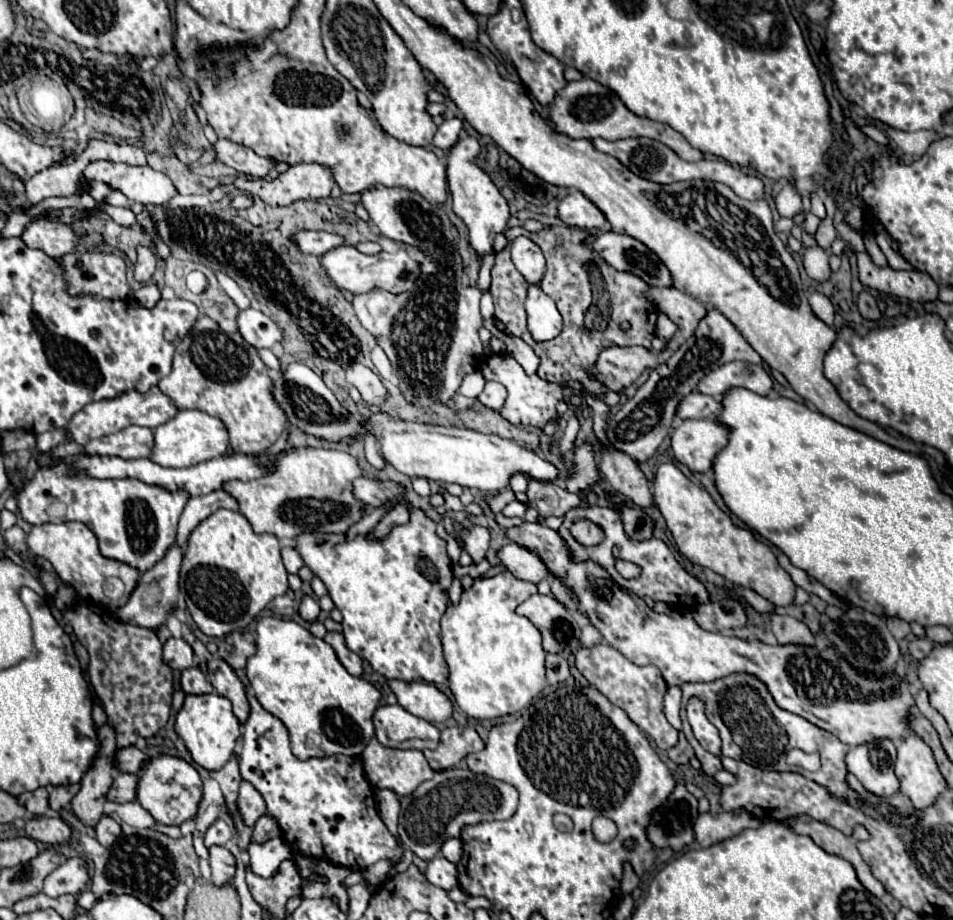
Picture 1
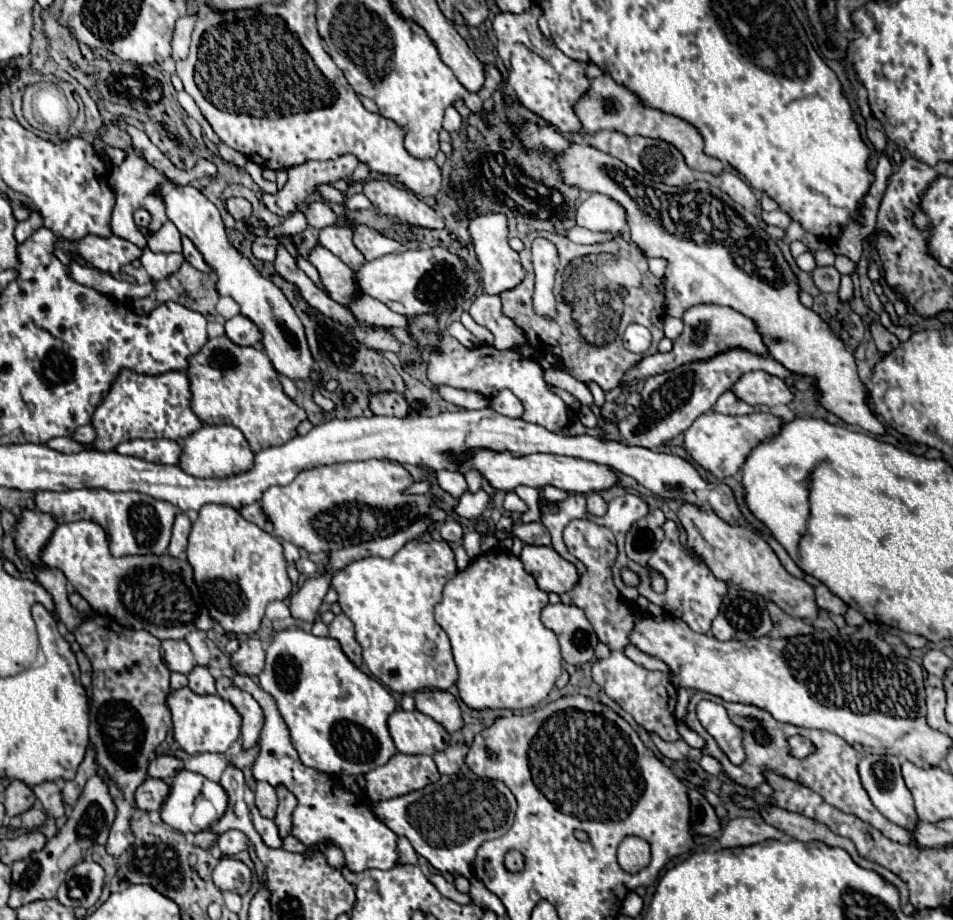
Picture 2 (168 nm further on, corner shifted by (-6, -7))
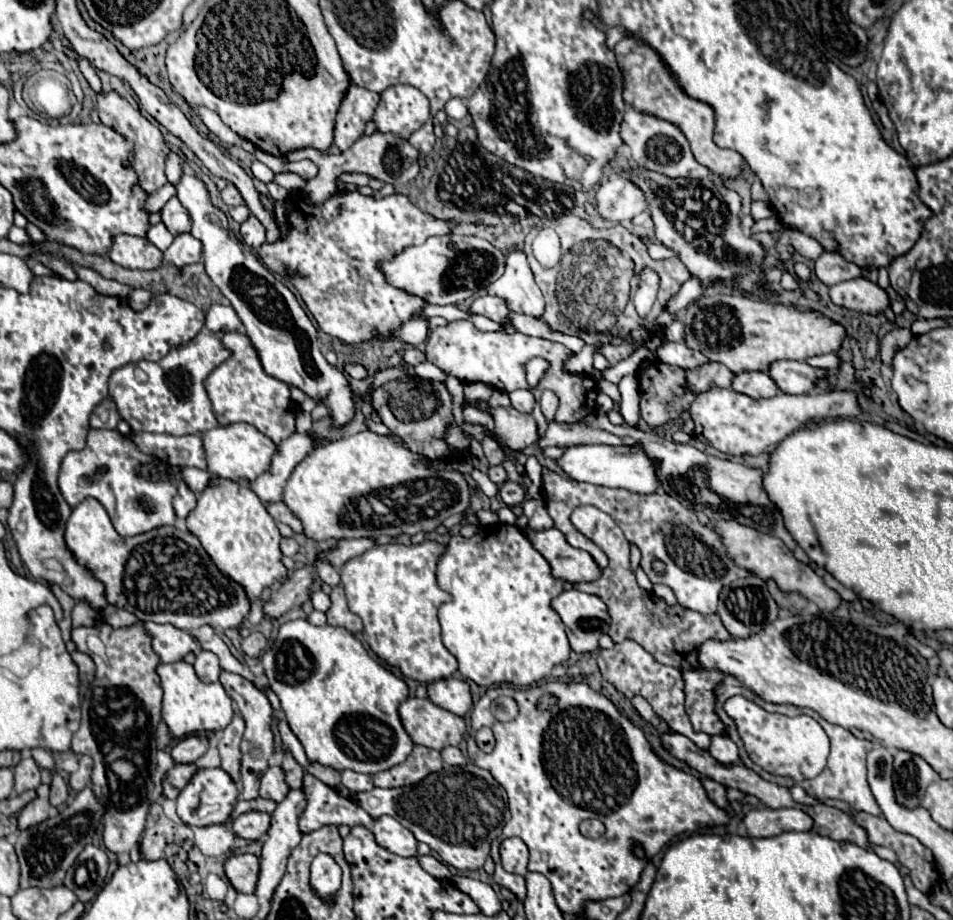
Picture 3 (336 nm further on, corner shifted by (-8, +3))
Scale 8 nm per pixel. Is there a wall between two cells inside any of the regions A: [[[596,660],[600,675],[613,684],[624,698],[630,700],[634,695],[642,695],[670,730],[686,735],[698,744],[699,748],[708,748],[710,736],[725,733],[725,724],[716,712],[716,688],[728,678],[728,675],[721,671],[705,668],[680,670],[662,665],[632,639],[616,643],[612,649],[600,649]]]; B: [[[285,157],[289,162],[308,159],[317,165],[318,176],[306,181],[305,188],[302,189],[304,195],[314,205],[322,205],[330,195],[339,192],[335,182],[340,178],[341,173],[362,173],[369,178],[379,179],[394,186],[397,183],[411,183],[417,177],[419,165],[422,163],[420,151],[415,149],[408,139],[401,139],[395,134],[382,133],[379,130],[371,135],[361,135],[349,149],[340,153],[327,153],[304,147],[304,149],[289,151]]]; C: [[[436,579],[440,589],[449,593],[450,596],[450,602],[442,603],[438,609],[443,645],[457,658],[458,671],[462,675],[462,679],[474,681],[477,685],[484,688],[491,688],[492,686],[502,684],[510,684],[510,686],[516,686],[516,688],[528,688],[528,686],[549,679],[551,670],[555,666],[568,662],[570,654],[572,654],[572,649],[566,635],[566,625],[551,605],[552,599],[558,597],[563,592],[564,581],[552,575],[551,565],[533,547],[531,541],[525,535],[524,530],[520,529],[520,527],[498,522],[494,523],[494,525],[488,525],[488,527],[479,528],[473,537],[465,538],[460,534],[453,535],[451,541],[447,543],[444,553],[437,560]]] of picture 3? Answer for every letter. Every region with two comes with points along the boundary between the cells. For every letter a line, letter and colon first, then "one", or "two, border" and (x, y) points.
A: two, border (682, 670), (681, 674), (684, 681), (683, 704), (690, 724), (695, 730), (710, 735)
B: one
C: one

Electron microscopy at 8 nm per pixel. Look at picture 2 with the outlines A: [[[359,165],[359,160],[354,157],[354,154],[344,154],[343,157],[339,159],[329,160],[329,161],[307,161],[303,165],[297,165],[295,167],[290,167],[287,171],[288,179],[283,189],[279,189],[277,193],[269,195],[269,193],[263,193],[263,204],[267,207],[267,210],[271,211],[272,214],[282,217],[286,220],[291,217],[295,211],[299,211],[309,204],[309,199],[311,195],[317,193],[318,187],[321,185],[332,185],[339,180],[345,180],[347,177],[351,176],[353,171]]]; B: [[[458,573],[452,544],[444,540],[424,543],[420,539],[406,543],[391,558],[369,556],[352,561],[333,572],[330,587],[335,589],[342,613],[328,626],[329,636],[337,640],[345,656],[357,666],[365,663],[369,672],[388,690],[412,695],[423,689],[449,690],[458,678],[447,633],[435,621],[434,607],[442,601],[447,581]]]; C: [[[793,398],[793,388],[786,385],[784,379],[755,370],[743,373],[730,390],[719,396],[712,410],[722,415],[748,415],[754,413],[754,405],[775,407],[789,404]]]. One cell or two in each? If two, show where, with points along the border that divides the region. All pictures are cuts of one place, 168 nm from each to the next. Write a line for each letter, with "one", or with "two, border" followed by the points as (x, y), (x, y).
A: one
B: two, border (342, 613), (353, 625), (354, 638), (360, 646), (361, 659), (364, 662)
C: two, border (730, 389), (738, 398), (752, 406)

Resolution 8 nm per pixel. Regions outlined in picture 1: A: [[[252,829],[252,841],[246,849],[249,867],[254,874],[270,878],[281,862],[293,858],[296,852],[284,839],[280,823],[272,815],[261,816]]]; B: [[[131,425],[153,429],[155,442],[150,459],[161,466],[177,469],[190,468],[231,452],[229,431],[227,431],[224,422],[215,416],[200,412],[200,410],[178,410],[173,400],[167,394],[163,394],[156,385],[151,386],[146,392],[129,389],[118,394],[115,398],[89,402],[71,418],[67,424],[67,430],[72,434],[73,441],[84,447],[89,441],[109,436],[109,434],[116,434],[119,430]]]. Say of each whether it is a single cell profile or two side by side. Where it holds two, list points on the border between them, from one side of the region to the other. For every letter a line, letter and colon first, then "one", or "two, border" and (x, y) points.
A: two, border (282, 836), (267, 838), (262, 842), (251, 841)
B: two, border (178, 410), (171, 419), (161, 425), (157, 425), (153, 429)

